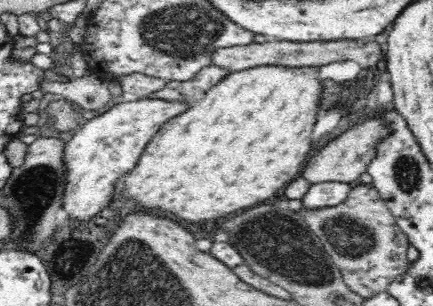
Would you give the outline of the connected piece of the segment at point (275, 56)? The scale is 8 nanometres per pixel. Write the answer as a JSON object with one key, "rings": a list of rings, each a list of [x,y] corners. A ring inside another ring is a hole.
{"rings":[[[374,38],[368,40],[345,40],[345,41],[313,41],[291,42],[275,41],[274,43],[253,43],[245,46],[220,48],[212,54],[212,64],[227,70],[243,71],[259,67],[259,65],[284,65],[285,67],[320,67],[329,63],[349,60],[358,63],[362,69],[371,67],[380,61],[384,54],[383,45],[377,43]]]}

